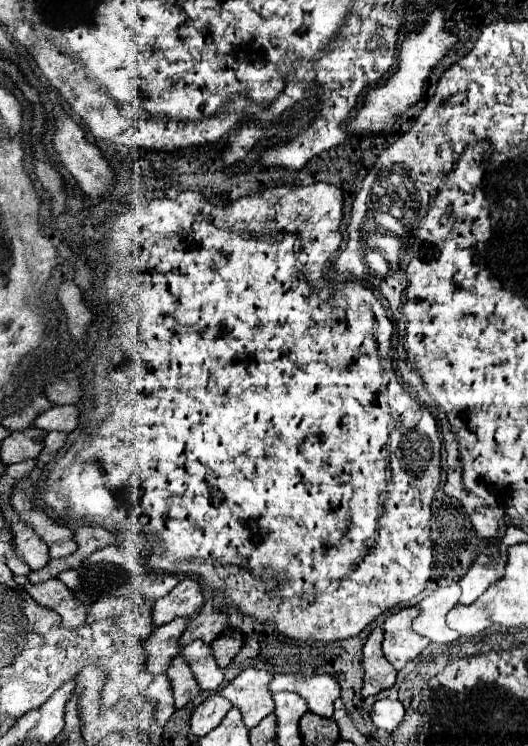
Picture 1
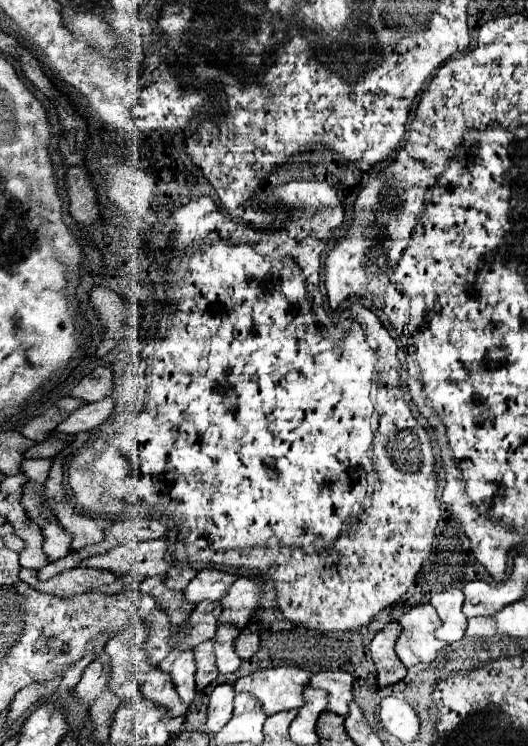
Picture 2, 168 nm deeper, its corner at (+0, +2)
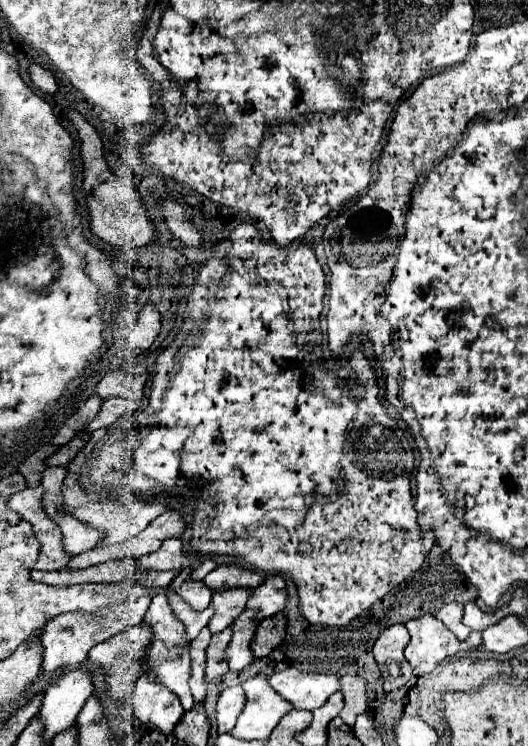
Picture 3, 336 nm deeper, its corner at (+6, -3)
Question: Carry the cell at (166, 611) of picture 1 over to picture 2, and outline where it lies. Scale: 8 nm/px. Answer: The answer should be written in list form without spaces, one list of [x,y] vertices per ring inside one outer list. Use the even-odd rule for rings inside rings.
[[[203,568],[183,590],[185,600],[189,602],[203,602],[203,600],[221,600],[221,594],[237,580],[235,574],[227,574],[215,568]]]

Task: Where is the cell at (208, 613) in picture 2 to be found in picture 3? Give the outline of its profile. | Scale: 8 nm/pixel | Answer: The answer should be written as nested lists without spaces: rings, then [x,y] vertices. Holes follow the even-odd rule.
[[[233,587],[215,593],[215,599],[211,599],[211,607],[215,607],[215,615],[209,621],[211,633],[219,633],[225,627],[229,627],[243,613],[251,593],[253,589],[245,589],[245,587],[243,589]]]

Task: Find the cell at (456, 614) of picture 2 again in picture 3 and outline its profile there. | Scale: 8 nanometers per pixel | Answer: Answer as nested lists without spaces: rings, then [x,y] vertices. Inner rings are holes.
[[[447,603],[447,605],[443,605],[443,607],[435,613],[435,617],[437,617],[439,621],[443,621],[443,623],[447,625],[447,629],[453,631],[461,641],[465,641],[465,639],[469,637],[471,629],[465,627],[463,621],[461,621],[461,619],[463,619],[463,605],[459,605],[459,603]]]

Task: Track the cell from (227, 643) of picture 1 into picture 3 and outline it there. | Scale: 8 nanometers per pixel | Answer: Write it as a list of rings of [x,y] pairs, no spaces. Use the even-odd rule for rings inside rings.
[[[279,613],[269,619],[263,619],[251,643],[255,657],[267,657],[273,649],[277,649],[285,637],[285,629],[287,629],[287,613]]]

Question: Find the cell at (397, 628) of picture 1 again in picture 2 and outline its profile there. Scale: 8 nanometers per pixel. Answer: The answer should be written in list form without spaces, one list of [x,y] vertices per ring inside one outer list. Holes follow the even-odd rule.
[[[431,604],[413,606],[399,618],[401,634],[395,642],[395,652],[405,668],[419,662],[435,660],[441,650],[441,642],[433,636],[433,630],[441,624],[435,608]]]

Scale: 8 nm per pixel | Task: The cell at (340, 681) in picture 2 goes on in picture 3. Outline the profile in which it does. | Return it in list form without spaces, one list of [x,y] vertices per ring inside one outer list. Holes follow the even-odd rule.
[[[341,677],[341,683],[343,683],[343,695],[345,695],[345,707],[341,711],[341,719],[347,723],[347,725],[355,725],[355,719],[359,715],[365,715],[369,713],[369,707],[367,707],[367,683],[365,679],[361,677]]]

